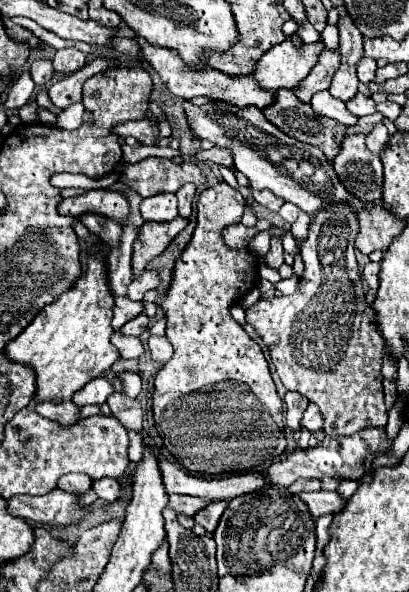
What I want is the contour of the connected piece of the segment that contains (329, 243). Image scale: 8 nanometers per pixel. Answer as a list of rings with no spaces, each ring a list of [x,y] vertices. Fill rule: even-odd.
[[[330,204],[330,208],[320,210],[316,220],[310,224],[310,234],[300,250],[304,258],[304,274],[300,276],[296,292],[292,296],[260,298],[256,304],[246,308],[246,322],[268,346],[284,388],[300,392],[320,408],[326,436],[348,436],[366,426],[386,426],[388,422],[380,374],[382,350],[386,344],[382,344],[384,338],[378,334],[374,308],[364,300],[362,276],[354,256],[356,234],[358,220],[350,206]]]

